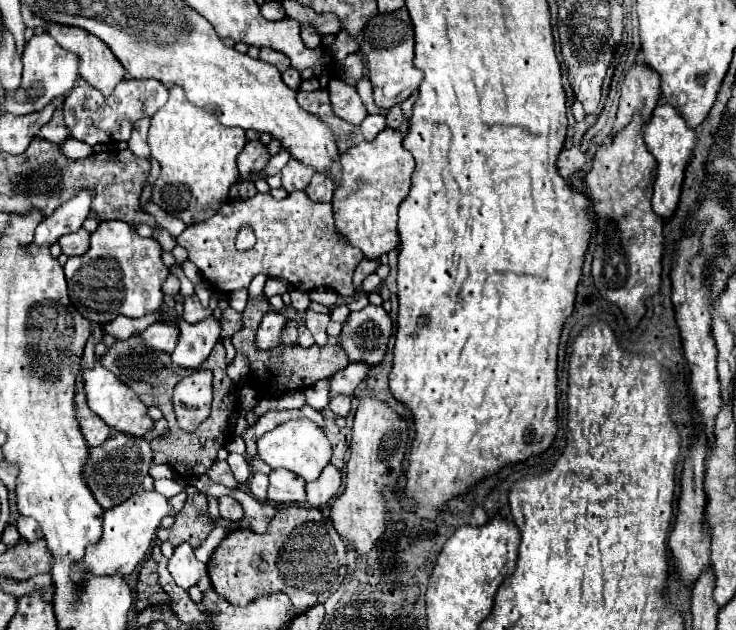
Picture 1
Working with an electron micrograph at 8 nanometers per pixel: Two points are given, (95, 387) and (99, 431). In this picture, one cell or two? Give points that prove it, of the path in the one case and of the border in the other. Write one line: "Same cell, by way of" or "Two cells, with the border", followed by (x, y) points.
Two cells, with the border (81, 385), (86, 391), (88, 406), (112, 429)

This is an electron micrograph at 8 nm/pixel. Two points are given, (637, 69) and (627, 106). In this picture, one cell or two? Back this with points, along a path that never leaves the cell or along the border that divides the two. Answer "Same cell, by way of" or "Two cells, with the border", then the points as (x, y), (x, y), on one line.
Same cell, by way of (632, 82), (630, 97), (623, 102)

